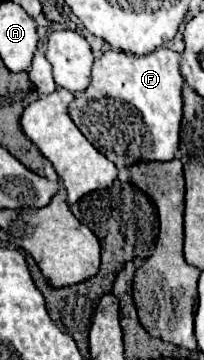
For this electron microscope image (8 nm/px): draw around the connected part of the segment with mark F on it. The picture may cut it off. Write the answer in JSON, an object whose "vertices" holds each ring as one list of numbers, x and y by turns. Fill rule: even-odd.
{"vertices":[[158,48,150,54,136,56,122,50,108,50,102,58,94,60,92,82,70,104,70,116,80,132,94,144,94,148,112,160,118,168,132,166,146,160,172,160,178,156,180,125,182,122,182,84,180,54,170,48]]}

